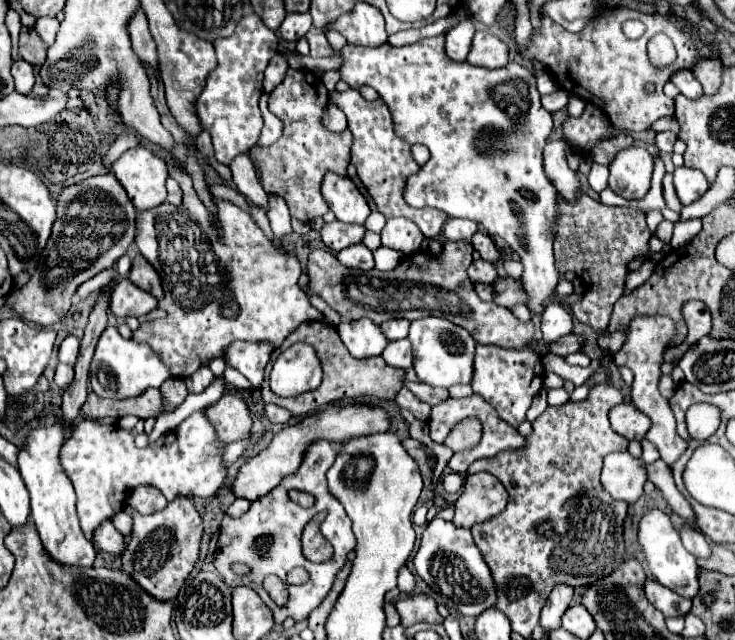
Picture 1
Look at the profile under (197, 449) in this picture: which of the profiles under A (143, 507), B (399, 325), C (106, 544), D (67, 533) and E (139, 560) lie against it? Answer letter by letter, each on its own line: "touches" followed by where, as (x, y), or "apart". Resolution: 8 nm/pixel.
A: touches (147, 484)
B: apart
C: touches (98, 528)
D: touches (73, 489)
E: touches (179, 498)

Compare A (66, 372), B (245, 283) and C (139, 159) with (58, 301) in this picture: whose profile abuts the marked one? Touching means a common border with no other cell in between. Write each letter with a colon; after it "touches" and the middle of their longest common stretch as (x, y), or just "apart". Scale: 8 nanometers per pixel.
A: apart
B: touches (136, 227)
C: touches (124, 190)

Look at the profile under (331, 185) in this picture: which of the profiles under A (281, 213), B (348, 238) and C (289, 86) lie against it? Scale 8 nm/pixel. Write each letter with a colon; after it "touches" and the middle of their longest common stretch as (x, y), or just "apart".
A: apart
B: touches (348, 223)
C: touches (321, 182)

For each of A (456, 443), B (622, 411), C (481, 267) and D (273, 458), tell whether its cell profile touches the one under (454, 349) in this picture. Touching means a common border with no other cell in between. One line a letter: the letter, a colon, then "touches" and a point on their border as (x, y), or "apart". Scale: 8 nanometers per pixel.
A: apart
B: apart
C: apart
D: apart

